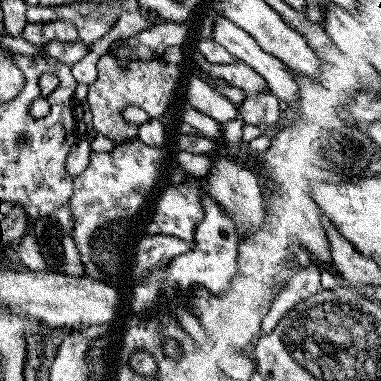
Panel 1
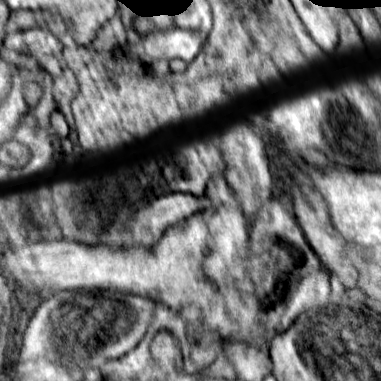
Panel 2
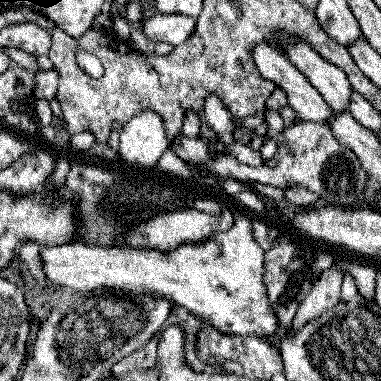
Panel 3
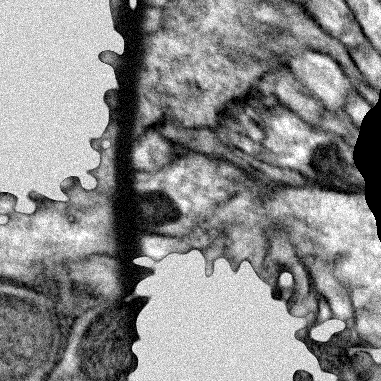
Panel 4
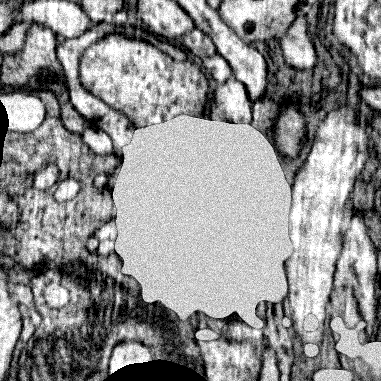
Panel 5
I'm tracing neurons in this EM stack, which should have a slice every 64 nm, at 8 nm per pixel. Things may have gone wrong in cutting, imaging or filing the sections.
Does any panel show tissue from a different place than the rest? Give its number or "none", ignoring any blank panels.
5

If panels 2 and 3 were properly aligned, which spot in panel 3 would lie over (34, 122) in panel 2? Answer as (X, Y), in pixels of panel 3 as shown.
(19, 111)

